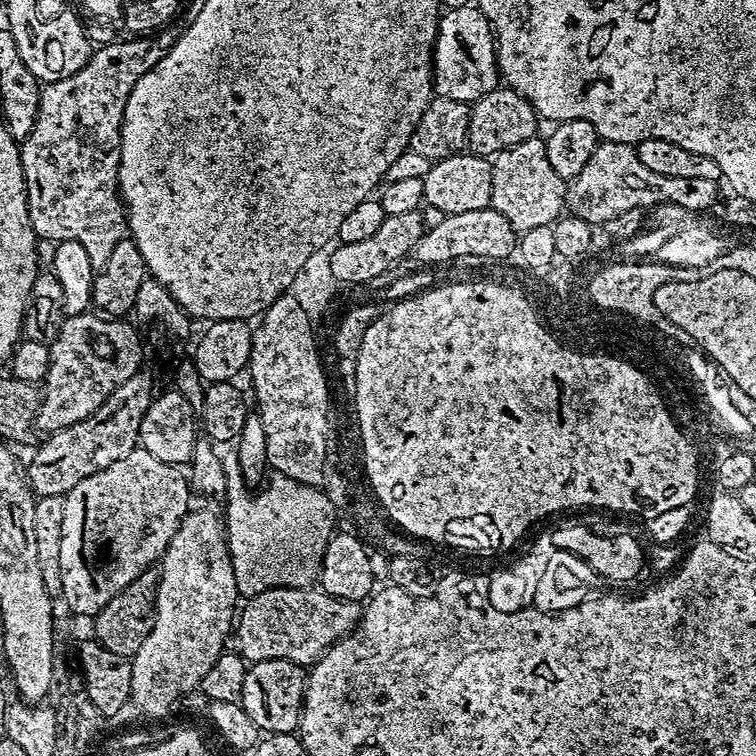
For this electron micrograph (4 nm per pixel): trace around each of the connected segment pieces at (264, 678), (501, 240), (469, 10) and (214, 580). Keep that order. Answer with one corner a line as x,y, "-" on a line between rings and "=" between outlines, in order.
258,660
248,665
246,683
242,686
238,702
246,714
250,714
254,726
258,726
261,733
295,733
300,727
305,683
306,672
299,664
289,660
=
491,206
482,210
470,210
466,214
445,216
439,226
427,229
418,242
414,256
421,265
431,266
445,264
454,258
463,258
466,254
478,254
482,258
508,260
517,251
518,233
506,220
=
475,3
447,9
441,15
432,47
432,87
435,95
472,105
501,83
496,66
496,35
=
208,508
189,511
178,526
174,538
170,538
170,546
158,561
160,581
158,582
158,598
156,599
156,617
150,634
146,634
146,642
138,646
131,656
133,705
137,704
148,716
164,716
172,703
176,704
188,692
199,689
202,678
206,678
206,670
214,666
214,662
225,651
227,642
234,632
234,617
238,612
238,593
232,555
228,549
226,524

